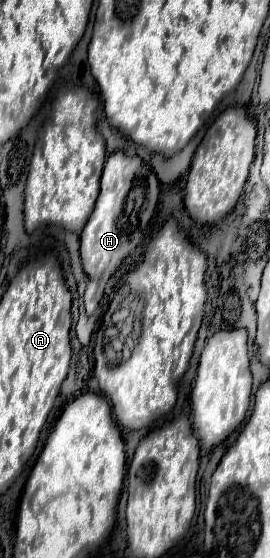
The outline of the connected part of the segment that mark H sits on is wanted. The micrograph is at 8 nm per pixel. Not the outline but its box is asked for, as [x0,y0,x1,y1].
[80,150,160,316]

